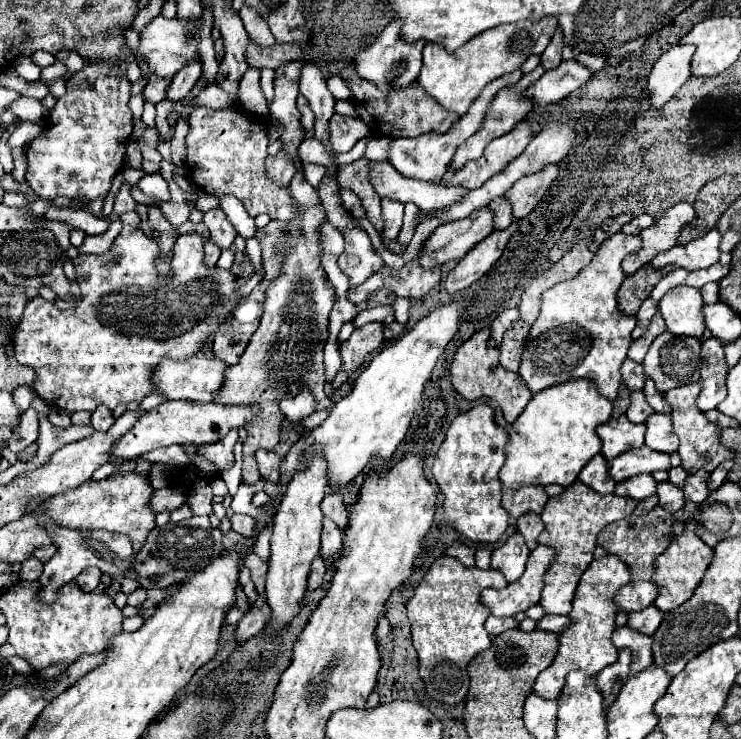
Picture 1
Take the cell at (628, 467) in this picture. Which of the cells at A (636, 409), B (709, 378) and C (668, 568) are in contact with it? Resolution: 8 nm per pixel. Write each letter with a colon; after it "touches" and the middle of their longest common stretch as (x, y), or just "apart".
A: apart
B: apart
C: apart

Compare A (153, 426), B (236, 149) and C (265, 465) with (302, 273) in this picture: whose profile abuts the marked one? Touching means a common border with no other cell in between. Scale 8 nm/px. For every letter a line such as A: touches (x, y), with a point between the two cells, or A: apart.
A: touches (240, 406)
B: touches (294, 204)
C: touches (256, 460)

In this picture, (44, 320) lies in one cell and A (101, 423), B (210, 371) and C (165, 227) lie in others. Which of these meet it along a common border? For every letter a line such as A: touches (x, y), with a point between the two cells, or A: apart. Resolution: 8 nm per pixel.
A: touches (102, 405)
B: touches (170, 358)
C: touches (170, 259)

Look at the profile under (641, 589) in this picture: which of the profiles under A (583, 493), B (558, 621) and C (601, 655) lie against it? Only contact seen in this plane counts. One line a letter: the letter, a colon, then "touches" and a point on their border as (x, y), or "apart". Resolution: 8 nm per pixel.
A: touches (609, 524)
B: apart
C: touches (625, 584)

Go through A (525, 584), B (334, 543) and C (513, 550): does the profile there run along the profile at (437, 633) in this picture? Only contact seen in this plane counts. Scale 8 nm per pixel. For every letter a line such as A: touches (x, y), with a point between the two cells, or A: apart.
A: touches (490, 588)
B: apart
C: touches (500, 572)

